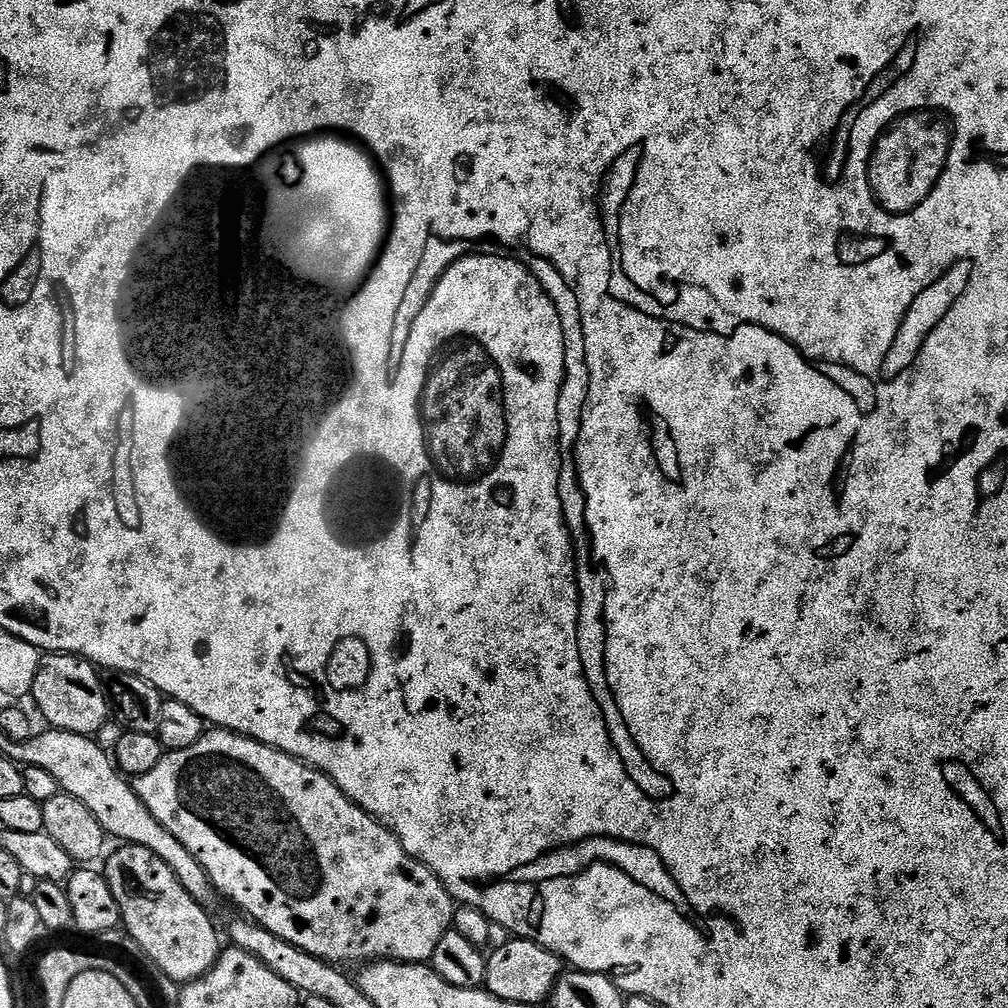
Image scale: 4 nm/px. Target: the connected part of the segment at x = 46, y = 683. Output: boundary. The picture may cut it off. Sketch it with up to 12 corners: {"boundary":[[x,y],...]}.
{"boundary":[[41,659],[30,700],[57,732],[95,737],[110,720],[97,665]]}

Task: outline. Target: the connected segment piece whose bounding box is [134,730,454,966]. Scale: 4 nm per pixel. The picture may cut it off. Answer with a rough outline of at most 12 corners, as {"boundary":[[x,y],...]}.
{"boundary":[[208,730],[138,798],[245,917],[431,961],[454,901],[325,772]]}

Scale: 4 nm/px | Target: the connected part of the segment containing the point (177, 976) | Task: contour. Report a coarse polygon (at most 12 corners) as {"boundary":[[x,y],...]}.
{"boundary":[[154,850],[102,871],[123,931],[177,985],[222,951],[209,909]]}

